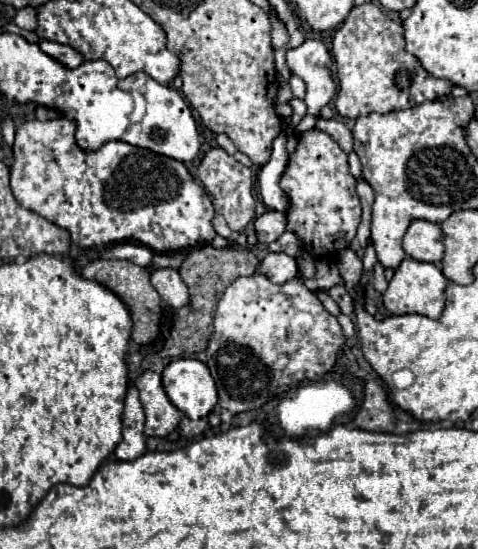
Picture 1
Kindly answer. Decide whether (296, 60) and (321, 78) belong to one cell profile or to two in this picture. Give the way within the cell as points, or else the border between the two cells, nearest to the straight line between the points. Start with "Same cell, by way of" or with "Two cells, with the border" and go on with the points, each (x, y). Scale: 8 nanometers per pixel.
Same cell, by way of (308, 73)

